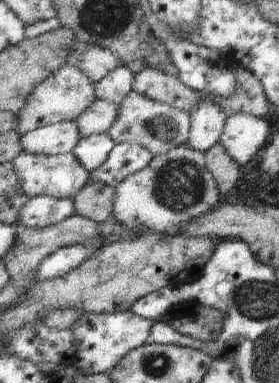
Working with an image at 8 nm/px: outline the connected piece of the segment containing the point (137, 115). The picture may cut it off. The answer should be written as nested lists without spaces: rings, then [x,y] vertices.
[[[132,90],[119,104],[116,119],[107,131],[115,144],[128,142],[144,146],[152,155],[164,154],[182,146],[188,139],[190,114],[184,110],[144,97]]]

